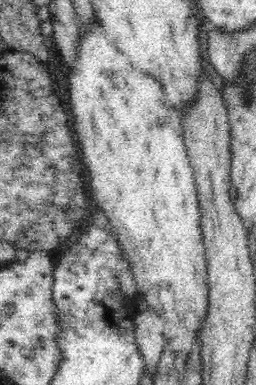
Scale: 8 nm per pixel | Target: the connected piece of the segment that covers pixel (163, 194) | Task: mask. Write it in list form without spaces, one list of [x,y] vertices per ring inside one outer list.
[[[97,18],[93,23],[79,26],[75,53],[77,56],[73,66],[69,66],[68,70],[71,110],[81,156],[89,170],[93,202],[109,218],[109,226],[118,238],[138,291],[145,296],[149,308],[154,308],[164,320],[164,337],[172,347],[176,362],[185,364],[193,338],[201,330],[209,287],[198,192],[194,170],[184,145],[179,113],[166,105],[161,81],[133,66],[130,58],[119,52],[106,37]]]

